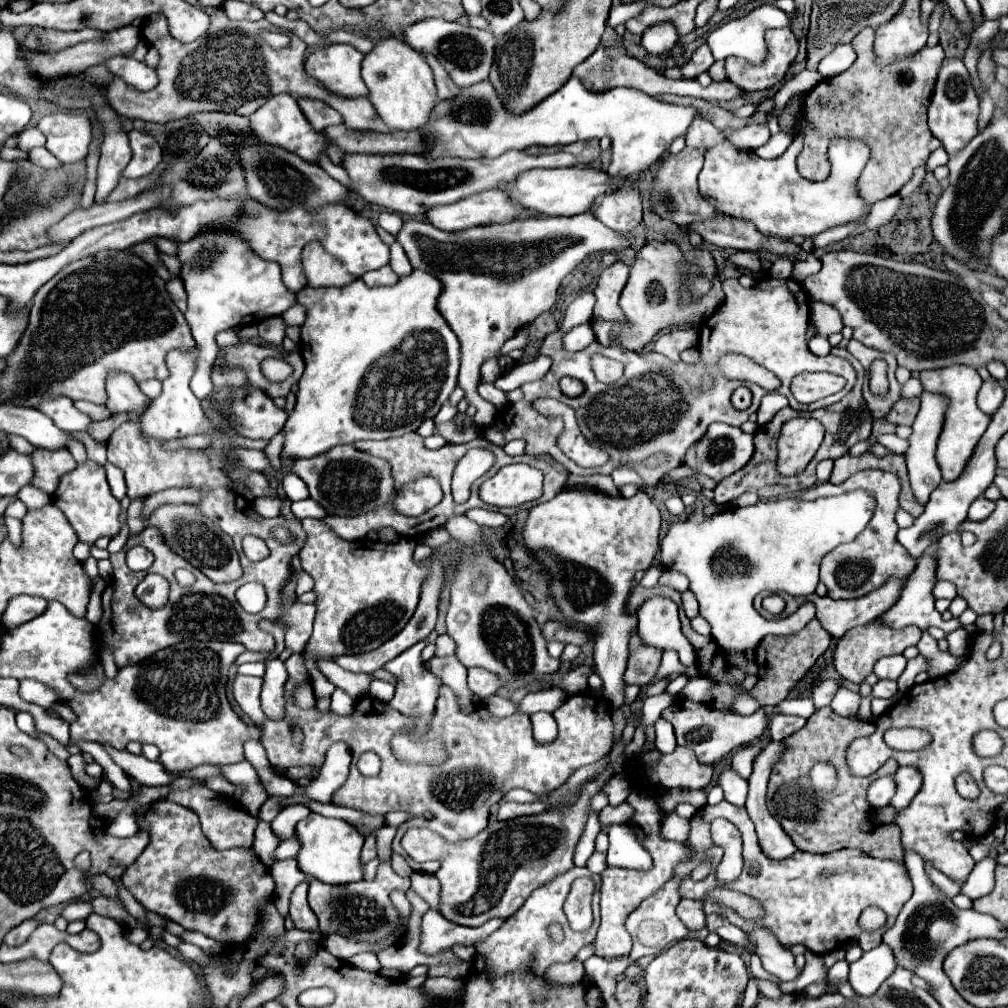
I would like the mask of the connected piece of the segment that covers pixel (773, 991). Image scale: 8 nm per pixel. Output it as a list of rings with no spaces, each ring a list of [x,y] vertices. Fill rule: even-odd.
[[[755,979],[760,994],[768,998],[780,998],[783,993],[779,990],[778,985],[763,979]]]

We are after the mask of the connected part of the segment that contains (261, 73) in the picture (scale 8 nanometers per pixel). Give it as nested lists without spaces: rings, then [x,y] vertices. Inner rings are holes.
[[[205,8],[211,18],[209,32],[191,44],[183,44],[169,34],[167,20],[161,12],[151,14],[145,18],[143,24],[143,38],[151,40],[151,44],[159,50],[161,62],[157,66],[159,84],[149,92],[139,92],[125,84],[121,78],[115,78],[107,86],[107,100],[119,112],[119,116],[129,120],[143,120],[143,122],[167,122],[177,120],[179,116],[187,116],[189,112],[203,112],[203,110],[221,110],[221,112],[235,112],[241,116],[253,114],[271,94],[291,94],[293,98],[317,98],[325,104],[333,106],[343,118],[345,126],[353,130],[375,130],[387,132],[389,128],[379,120],[375,110],[371,108],[369,98],[341,98],[337,94],[325,92],[313,78],[307,76],[303,68],[305,58],[305,42],[295,34],[289,34],[291,46],[285,50],[271,50],[263,38],[259,36],[261,30],[271,32],[287,32],[283,28],[273,26],[265,18],[259,22],[233,22],[227,18],[223,8]]]

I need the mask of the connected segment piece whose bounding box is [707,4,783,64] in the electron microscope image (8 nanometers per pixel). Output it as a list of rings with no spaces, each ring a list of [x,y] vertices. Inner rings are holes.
[[[763,4],[751,14],[739,20],[731,20],[707,36],[707,46],[715,60],[725,60],[729,56],[745,58],[751,64],[761,64],[767,58],[765,30],[783,24],[783,16],[775,12],[775,6]]]

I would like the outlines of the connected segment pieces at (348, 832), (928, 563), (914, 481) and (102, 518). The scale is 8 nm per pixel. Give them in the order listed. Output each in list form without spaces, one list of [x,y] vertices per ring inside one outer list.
[[[311,812],[305,820],[297,824],[297,838],[303,844],[297,862],[307,876],[313,876],[329,884],[349,884],[363,878],[361,846],[365,838],[349,822],[337,818],[325,818],[321,814]]]
[[[937,542],[931,544],[931,548],[927,548],[927,552],[917,560],[917,568],[913,570],[913,574],[909,576],[905,588],[903,588],[903,594],[901,598],[897,600],[895,606],[891,606],[883,616],[881,616],[881,622],[885,626],[891,626],[895,630],[901,630],[905,626],[917,626],[921,630],[927,630],[927,628],[937,627],[942,629],[947,634],[953,632],[957,628],[961,627],[958,618],[952,618],[949,621],[944,621],[941,618],[941,614],[935,610],[933,606],[933,596],[931,596],[931,590],[933,590],[933,584],[935,584],[935,550],[937,550]]]
[[[923,392],[921,394],[921,410],[919,410],[914,423],[912,425],[913,433],[908,439],[911,442],[909,450],[905,452],[906,466],[908,476],[911,476],[911,486],[913,486],[913,494],[921,504],[927,504],[929,494],[933,492],[933,488],[937,488],[937,484],[941,482],[941,470],[939,464],[935,460],[935,448],[937,448],[937,440],[939,434],[943,430],[943,416],[947,412],[947,396],[943,394],[933,394],[933,392]]]
[[[91,460],[77,466],[73,472],[65,474],[51,500],[65,514],[65,518],[73,526],[77,538],[81,542],[89,544],[89,546],[93,546],[99,536],[113,538],[121,530],[121,522],[119,522],[121,504],[109,490],[109,484],[107,484],[107,478],[105,478],[105,468],[91,462]]]

